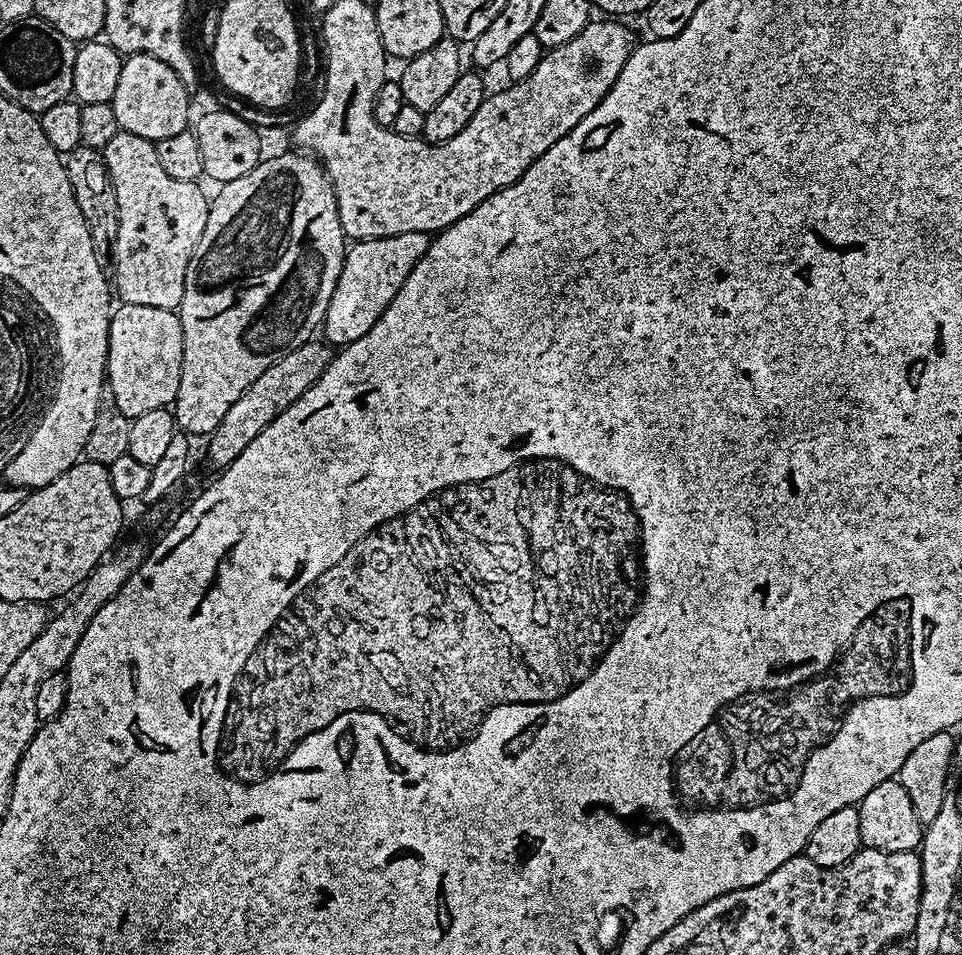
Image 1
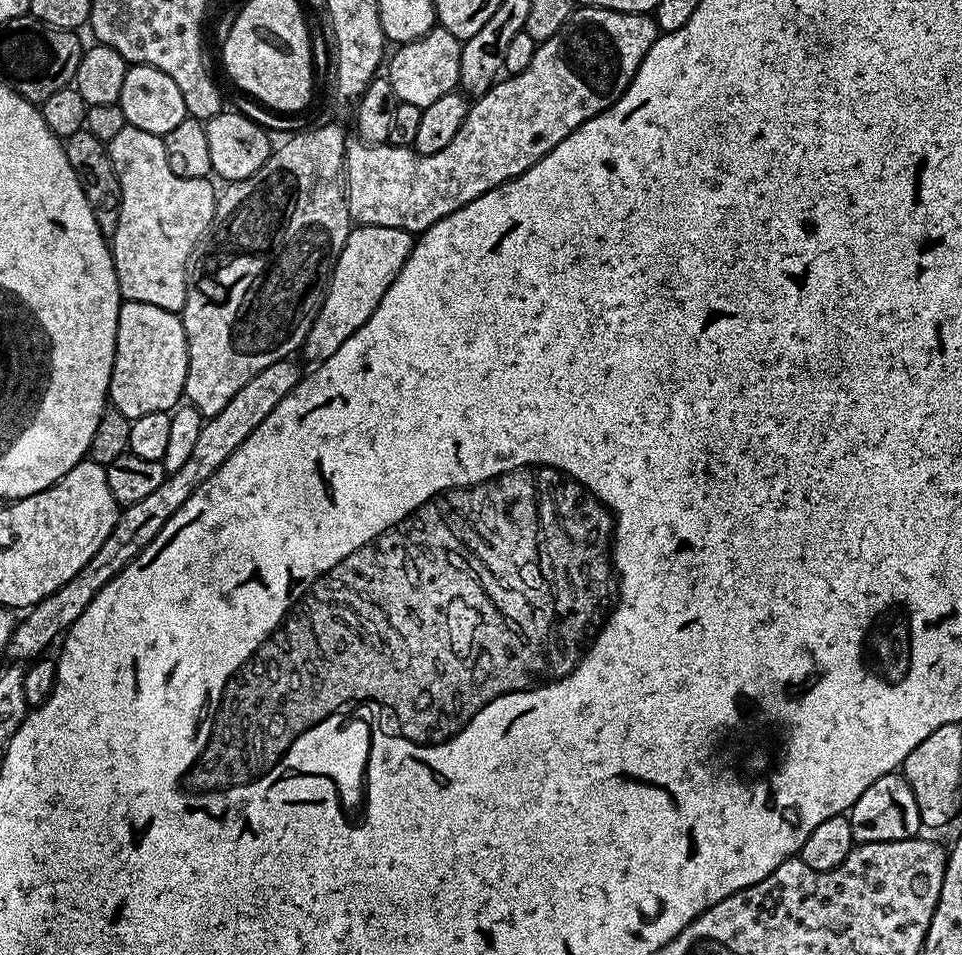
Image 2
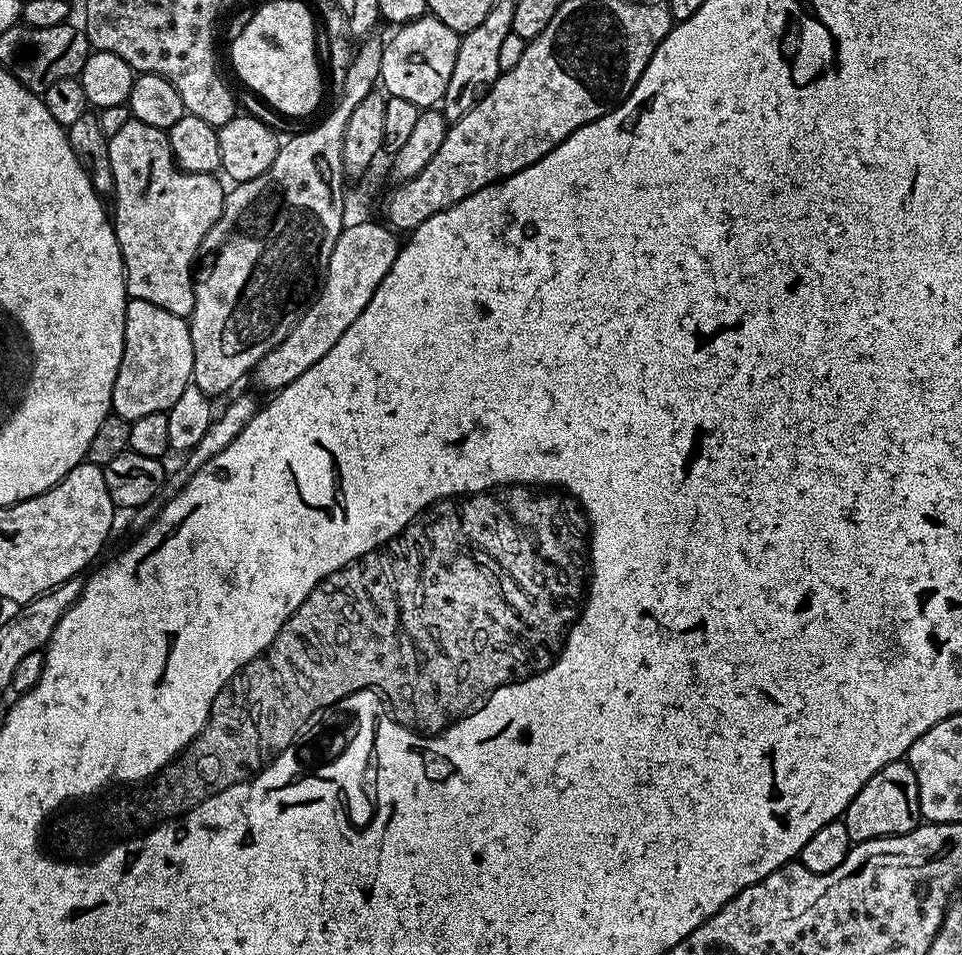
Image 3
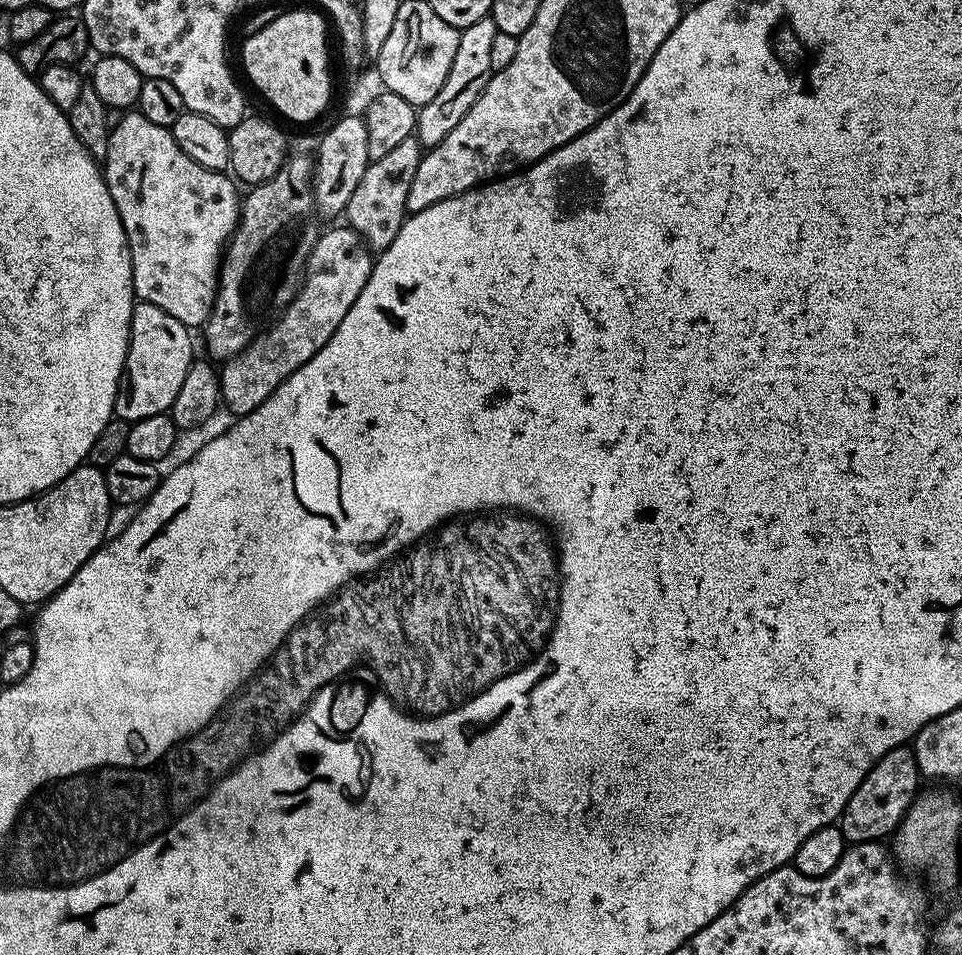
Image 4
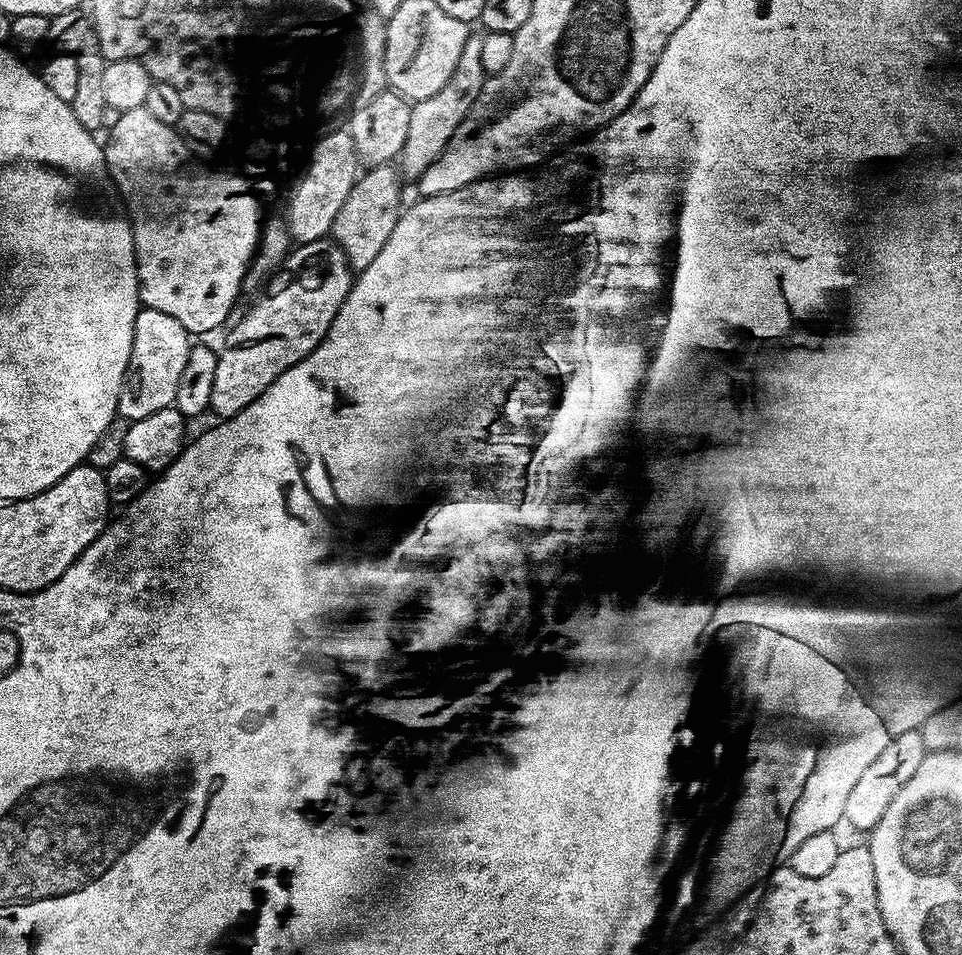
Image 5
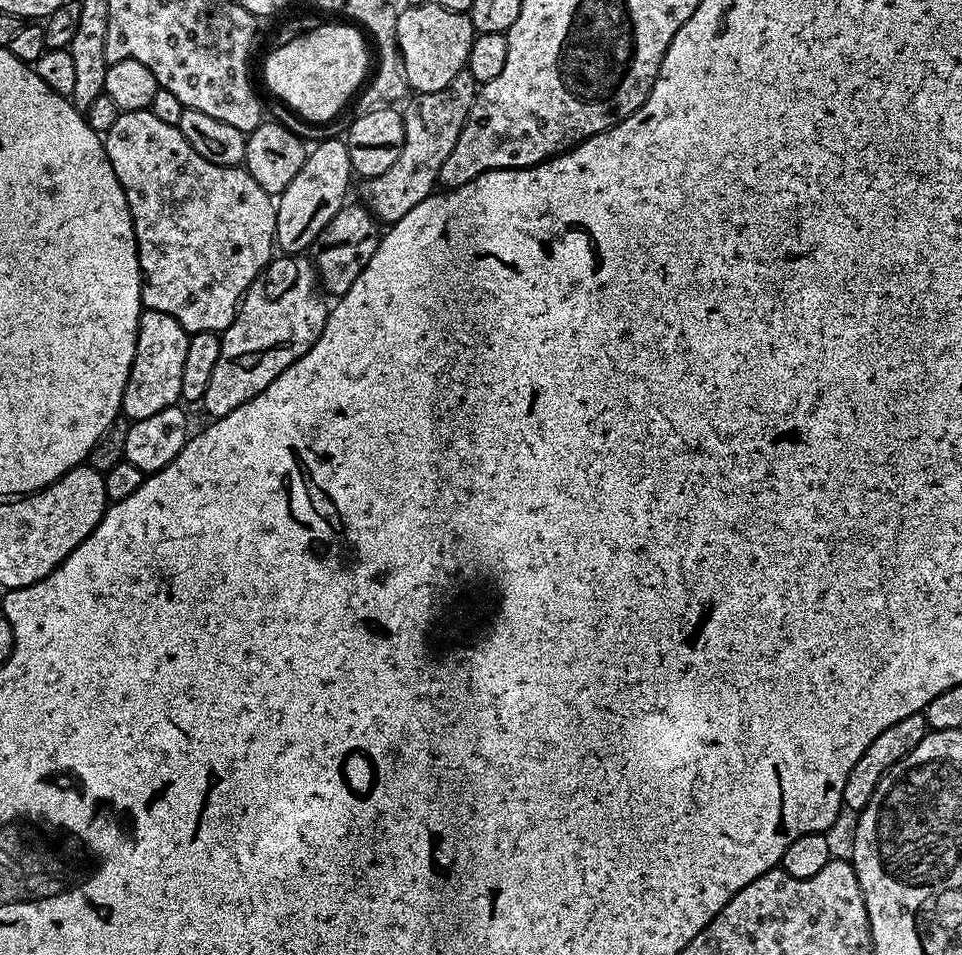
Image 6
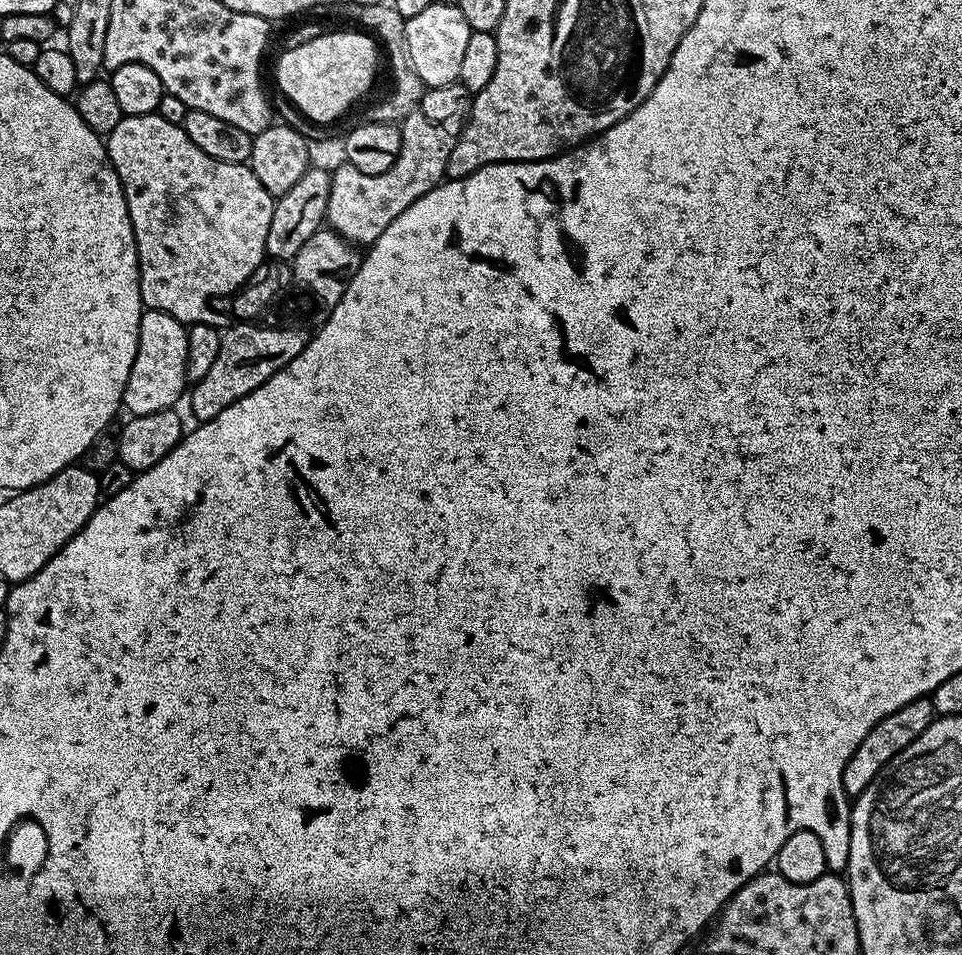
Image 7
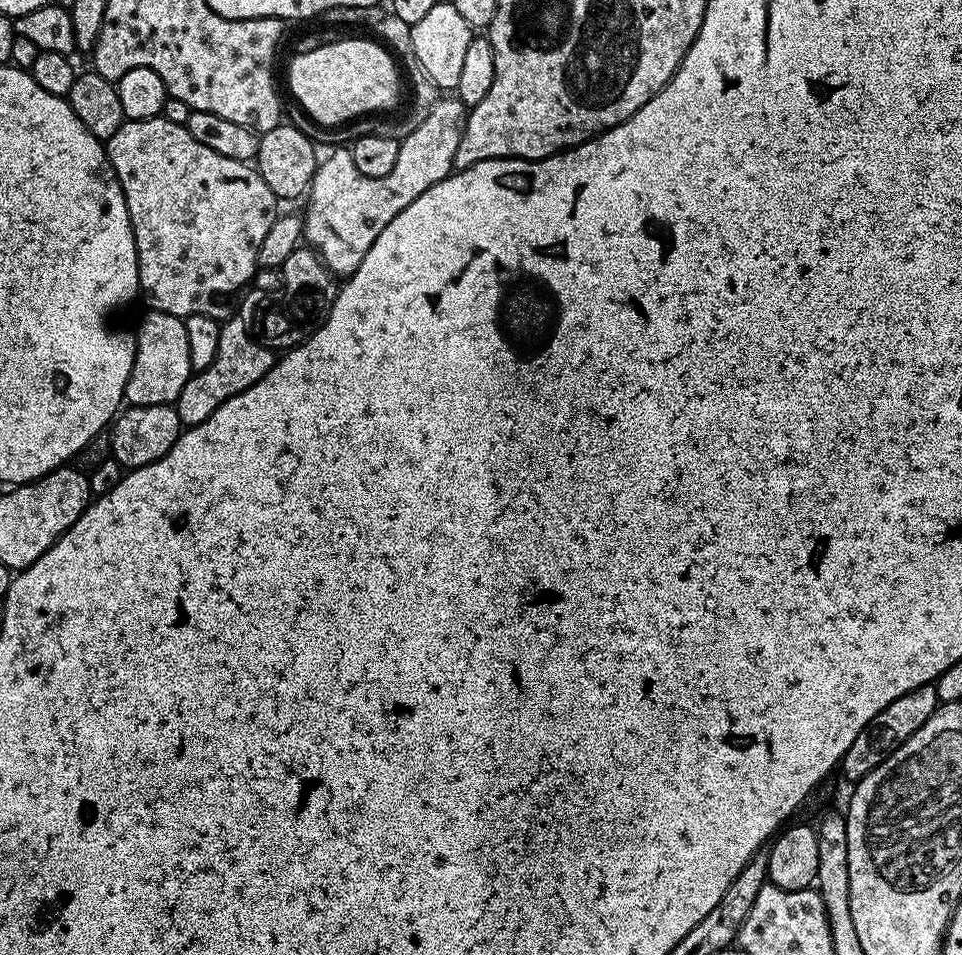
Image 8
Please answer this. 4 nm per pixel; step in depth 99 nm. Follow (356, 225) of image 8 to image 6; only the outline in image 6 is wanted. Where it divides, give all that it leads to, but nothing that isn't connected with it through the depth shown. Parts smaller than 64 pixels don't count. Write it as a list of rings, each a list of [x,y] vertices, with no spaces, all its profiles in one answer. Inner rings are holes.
[[[465,70],[454,74],[454,78],[450,78],[442,90],[421,92],[407,101],[408,108],[403,109],[404,145],[402,154],[398,154],[398,162],[394,162],[386,174],[378,174],[361,183],[364,185],[360,188],[359,199],[377,221],[391,226],[410,214],[418,202],[433,195],[440,178],[442,162],[450,158],[450,150],[454,150],[454,142],[458,142],[458,134],[462,134],[462,126],[470,114],[477,91],[475,78]]]

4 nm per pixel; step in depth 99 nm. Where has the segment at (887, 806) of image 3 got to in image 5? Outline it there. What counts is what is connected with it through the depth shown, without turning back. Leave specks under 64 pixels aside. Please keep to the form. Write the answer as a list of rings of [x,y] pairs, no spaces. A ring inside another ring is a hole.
[[[918,730],[898,734],[894,738],[894,742],[890,742],[886,746],[886,750],[882,750],[878,754],[878,758],[874,758],[870,762],[870,766],[866,766],[862,770],[862,778],[858,778],[858,782],[854,782],[854,790],[850,790],[850,794],[846,797],[843,823],[857,828],[861,834],[871,832],[872,827],[878,822],[878,818],[882,818],[882,814],[886,814],[886,806],[890,806],[890,802],[894,800],[894,794],[898,794],[898,790],[902,790],[902,786],[914,774],[914,770],[918,770],[924,755],[926,755],[926,749],[922,742],[922,734]]]

